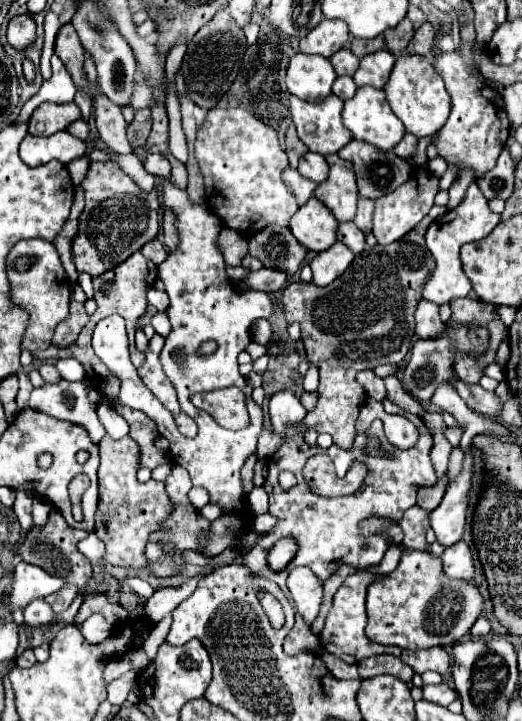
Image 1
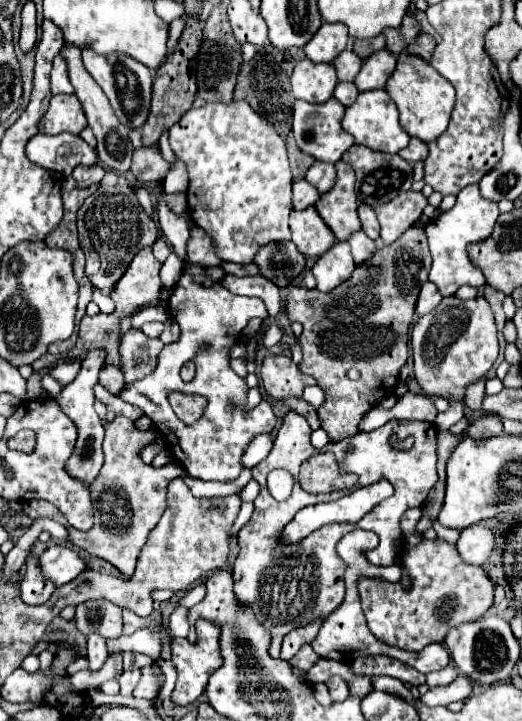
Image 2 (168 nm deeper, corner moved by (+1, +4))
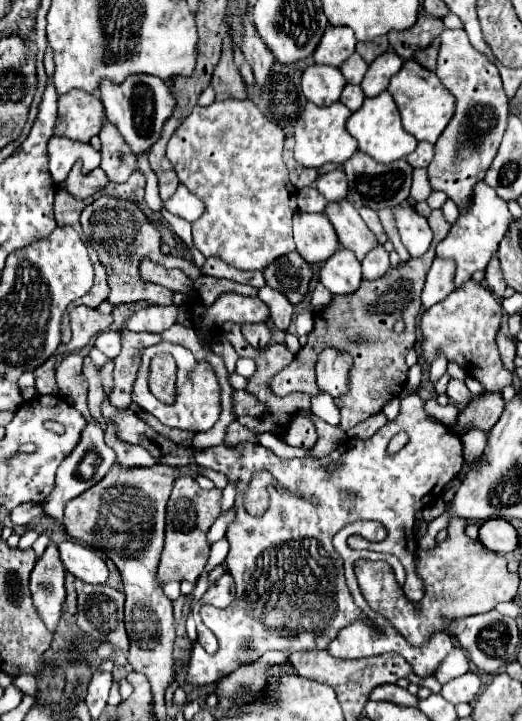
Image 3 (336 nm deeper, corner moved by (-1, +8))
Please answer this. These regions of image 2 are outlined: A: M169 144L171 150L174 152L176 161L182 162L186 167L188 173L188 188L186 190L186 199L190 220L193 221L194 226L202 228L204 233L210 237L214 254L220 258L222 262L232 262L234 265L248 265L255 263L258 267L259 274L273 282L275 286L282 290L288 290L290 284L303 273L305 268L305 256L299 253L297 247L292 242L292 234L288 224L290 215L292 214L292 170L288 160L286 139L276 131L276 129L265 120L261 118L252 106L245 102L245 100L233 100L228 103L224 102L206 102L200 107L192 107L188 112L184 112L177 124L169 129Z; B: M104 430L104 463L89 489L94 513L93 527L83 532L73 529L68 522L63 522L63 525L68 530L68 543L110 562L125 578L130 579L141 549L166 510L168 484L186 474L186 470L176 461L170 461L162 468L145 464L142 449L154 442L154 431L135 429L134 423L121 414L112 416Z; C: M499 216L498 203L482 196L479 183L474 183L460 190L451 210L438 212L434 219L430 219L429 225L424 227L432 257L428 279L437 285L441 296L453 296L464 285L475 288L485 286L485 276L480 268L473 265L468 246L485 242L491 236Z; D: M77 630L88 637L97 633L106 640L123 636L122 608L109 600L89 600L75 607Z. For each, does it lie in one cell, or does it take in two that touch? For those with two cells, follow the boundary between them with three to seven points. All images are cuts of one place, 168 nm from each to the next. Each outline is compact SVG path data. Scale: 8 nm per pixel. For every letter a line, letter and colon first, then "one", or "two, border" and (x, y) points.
A: two, border (291, 241), (275, 241), (263, 245), (253, 258), (254, 262)
B: one
C: one
D: one

